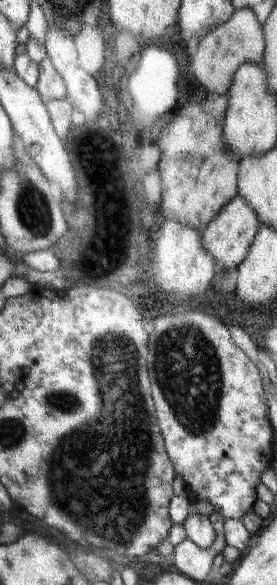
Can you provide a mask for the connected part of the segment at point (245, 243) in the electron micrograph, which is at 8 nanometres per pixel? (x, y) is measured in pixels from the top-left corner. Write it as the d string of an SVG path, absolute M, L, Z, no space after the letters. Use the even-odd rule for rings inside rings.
M236 195L236 199L232 199L227 206L224 206L223 210L216 215L216 219L212 219L202 232L201 239L204 249L212 257L216 257L216 263L220 263L222 273L236 269L250 253L251 245L255 242L261 225L259 215L256 215L254 208L246 203L240 195Z

